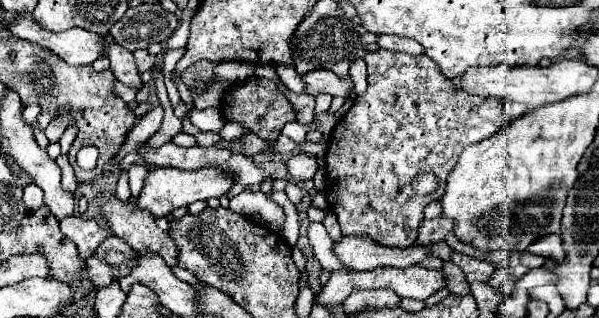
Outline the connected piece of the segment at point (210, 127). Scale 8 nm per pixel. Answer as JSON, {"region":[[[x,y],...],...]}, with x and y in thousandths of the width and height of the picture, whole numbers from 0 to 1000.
{"region":[[[347,336],[347,343],[321,343],[314,355],[314,381],[331,399],[334,412],[357,412],[364,418],[371,406],[371,393],[377,387],[367,343],[357,343],[357,336]]]}

